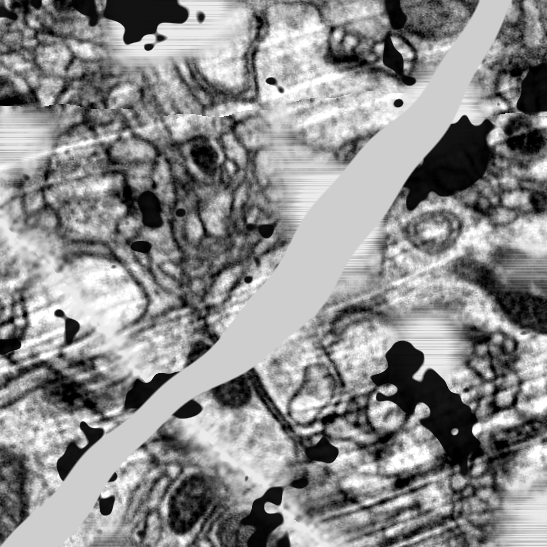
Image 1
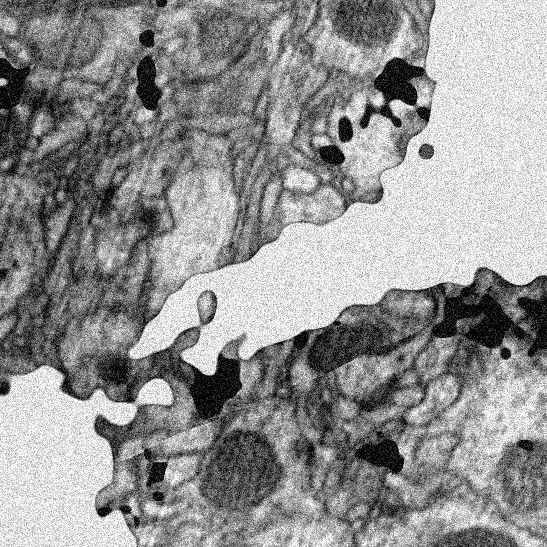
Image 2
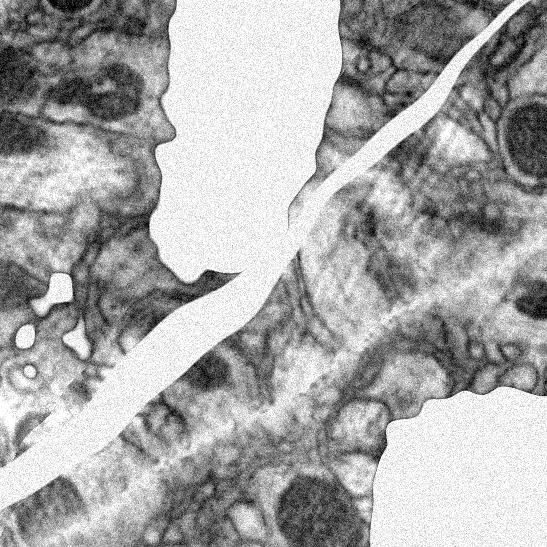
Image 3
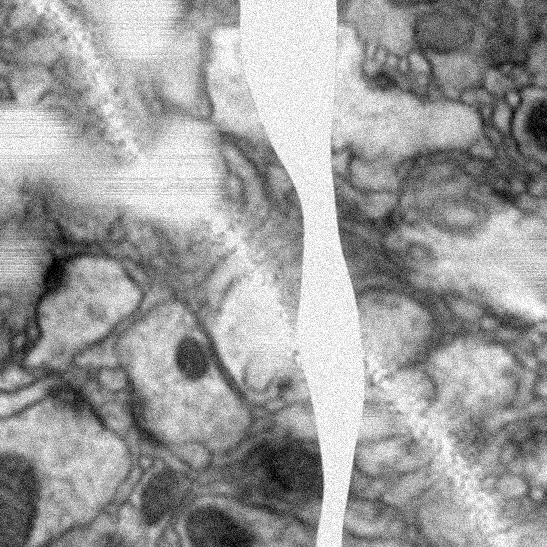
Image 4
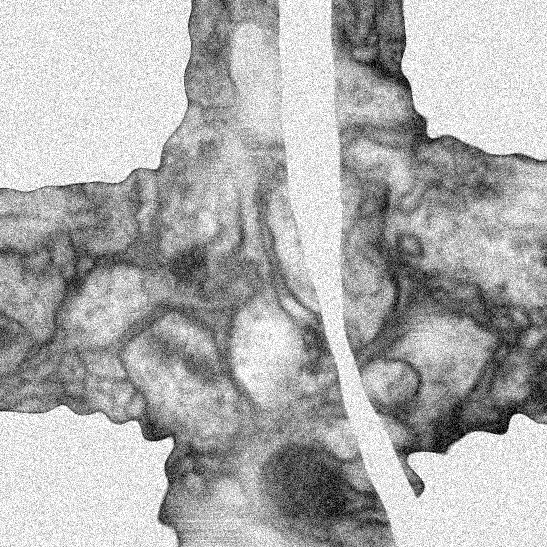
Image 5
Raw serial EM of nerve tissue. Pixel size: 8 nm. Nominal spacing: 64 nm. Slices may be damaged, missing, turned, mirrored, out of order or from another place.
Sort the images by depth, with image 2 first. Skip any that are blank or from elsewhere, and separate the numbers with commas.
2, 3, 5, 4, 1

